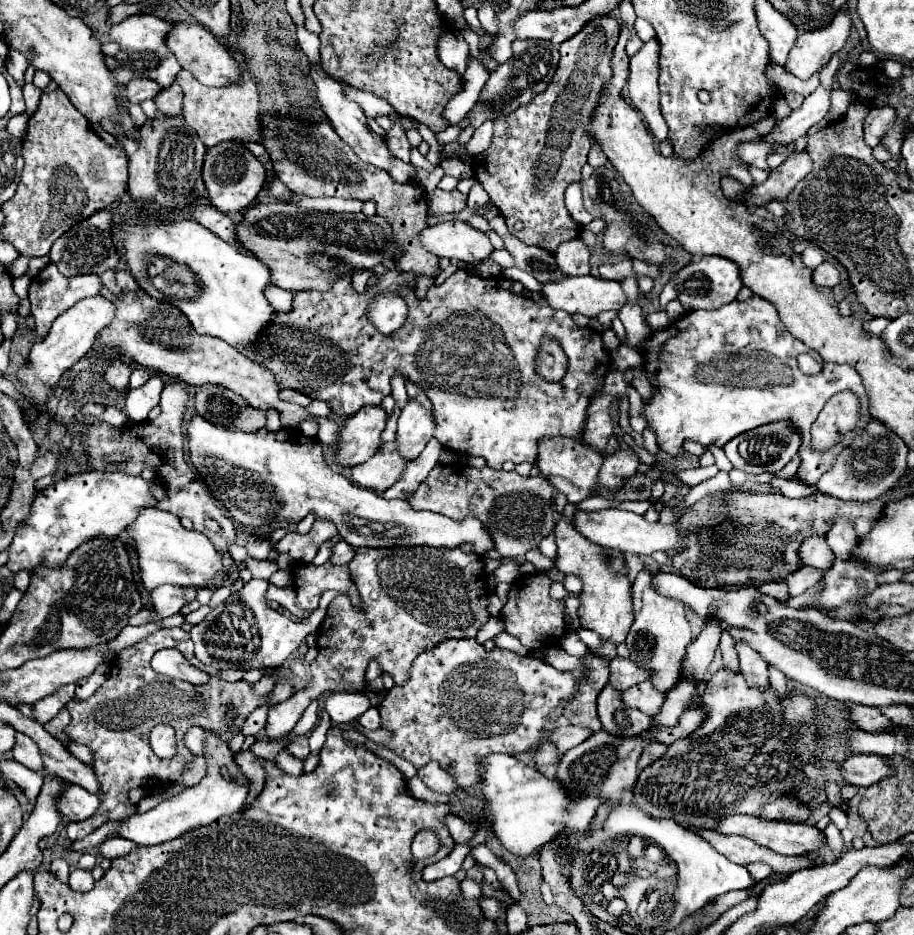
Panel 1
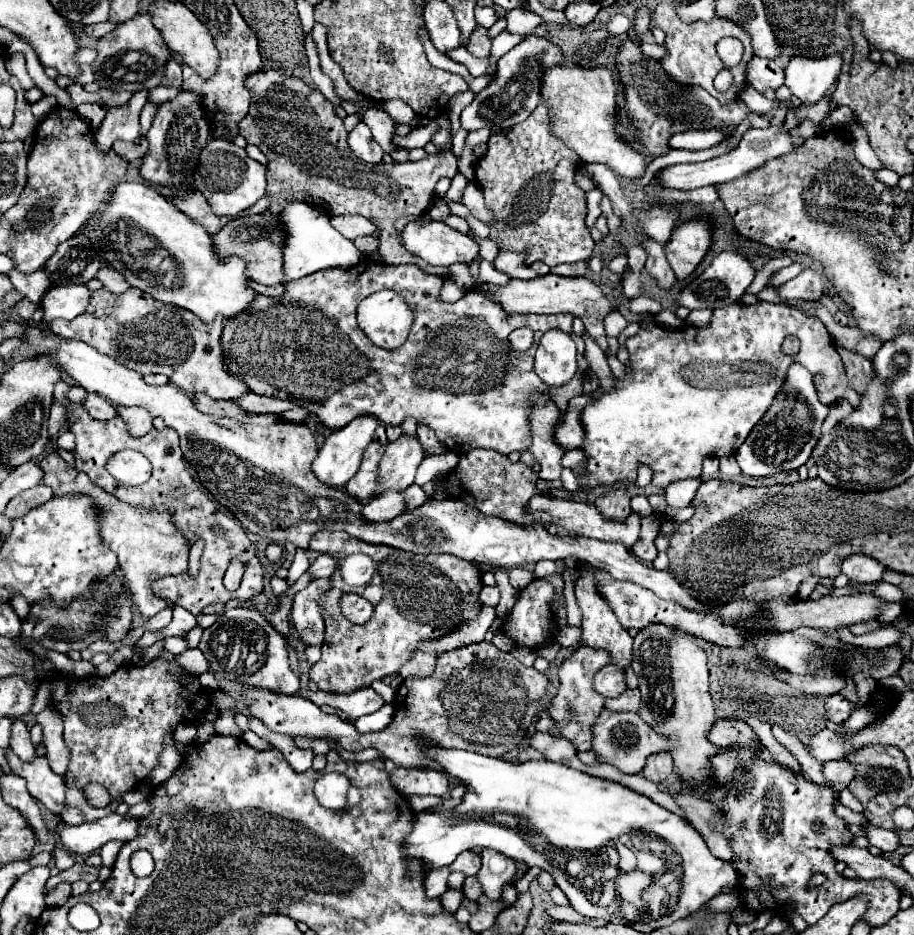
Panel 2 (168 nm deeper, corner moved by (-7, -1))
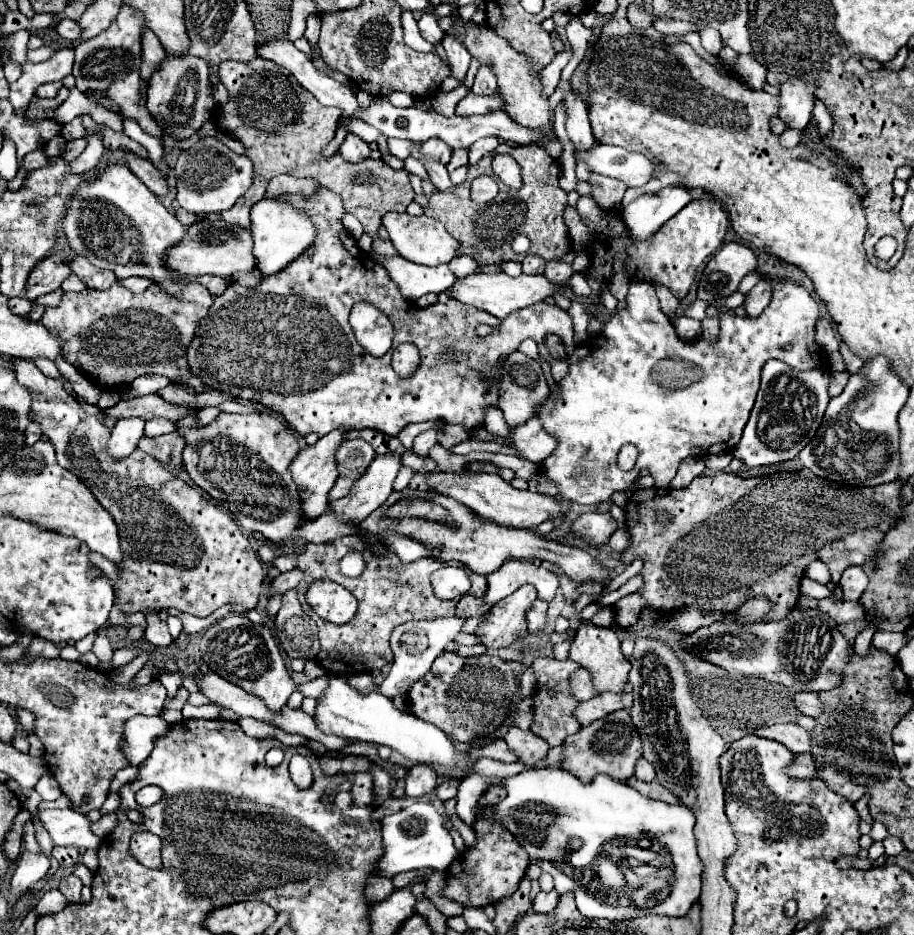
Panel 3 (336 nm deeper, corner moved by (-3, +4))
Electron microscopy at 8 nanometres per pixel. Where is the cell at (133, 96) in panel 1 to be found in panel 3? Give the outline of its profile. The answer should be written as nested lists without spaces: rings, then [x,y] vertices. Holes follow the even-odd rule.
[[[86,132],[84,140],[88,142],[88,146],[86,146],[86,150],[76,160],[72,160],[72,164],[70,164],[72,172],[84,172],[84,170],[90,170],[90,168],[98,166],[100,158],[106,152],[100,132]]]

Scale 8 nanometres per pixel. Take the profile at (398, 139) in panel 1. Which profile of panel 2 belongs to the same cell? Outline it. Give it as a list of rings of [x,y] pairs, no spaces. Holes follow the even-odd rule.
[[[370,109],[364,113],[362,121],[366,121],[366,125],[372,131],[372,137],[376,143],[380,143],[380,147],[384,149],[384,153],[392,153],[396,151],[396,147],[390,143],[394,137],[394,121],[390,119],[390,115],[382,109]]]

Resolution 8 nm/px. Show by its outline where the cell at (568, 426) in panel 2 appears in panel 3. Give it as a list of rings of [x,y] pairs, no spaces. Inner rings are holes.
[[[530,418],[524,426],[512,430],[514,448],[534,464],[540,464],[556,450],[556,438],[542,430],[542,422],[538,418]]]

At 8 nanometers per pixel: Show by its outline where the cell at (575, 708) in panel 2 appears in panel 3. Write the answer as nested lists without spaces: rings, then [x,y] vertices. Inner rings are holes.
[[[536,658],[534,660],[534,676],[536,676],[536,694],[534,694],[534,722],[530,730],[534,730],[536,736],[544,738],[550,746],[560,746],[570,734],[576,734],[582,726],[574,718],[574,708],[580,704],[574,694],[570,694],[570,674],[572,670],[578,670],[578,662],[556,660],[556,658]]]

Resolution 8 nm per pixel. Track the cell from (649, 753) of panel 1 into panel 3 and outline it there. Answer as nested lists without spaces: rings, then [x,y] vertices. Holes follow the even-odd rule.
[[[644,758],[638,760],[636,764],[636,774],[634,774],[638,780],[644,780],[644,782],[652,782],[656,778],[656,770],[654,770],[654,764],[652,762],[646,762]]]

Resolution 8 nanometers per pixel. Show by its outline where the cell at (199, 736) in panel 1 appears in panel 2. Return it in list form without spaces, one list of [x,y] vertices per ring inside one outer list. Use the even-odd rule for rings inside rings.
[[[182,723],[176,731],[174,731],[174,741],[176,743],[192,743],[196,739],[196,727],[190,723]]]

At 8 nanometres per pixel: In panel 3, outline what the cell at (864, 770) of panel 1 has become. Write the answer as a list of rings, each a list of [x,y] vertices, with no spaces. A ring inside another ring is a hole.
[[[798,754],[794,758],[794,764],[788,768],[788,774],[796,778],[816,778],[816,770],[816,762],[810,754]]]

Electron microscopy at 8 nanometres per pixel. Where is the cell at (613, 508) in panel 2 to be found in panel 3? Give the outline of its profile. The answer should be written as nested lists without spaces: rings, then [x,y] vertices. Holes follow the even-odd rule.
[[[588,512],[582,514],[574,524],[572,530],[576,534],[580,534],[586,542],[590,542],[590,546],[600,546],[606,544],[608,538],[612,536],[612,532],[616,532],[616,520],[612,518],[610,512]]]

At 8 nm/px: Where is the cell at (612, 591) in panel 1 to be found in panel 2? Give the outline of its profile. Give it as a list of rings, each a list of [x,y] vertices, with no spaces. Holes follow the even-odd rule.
[[[580,569],[582,577],[576,581],[574,585],[574,593],[576,593],[576,601],[578,607],[582,611],[582,637],[578,641],[578,645],[574,645],[574,649],[578,647],[592,647],[592,649],[604,649],[610,655],[610,663],[616,665],[620,671],[624,671],[630,663],[632,663],[632,637],[628,635],[628,631],[618,623],[614,611],[610,611],[608,603],[596,593],[594,587],[594,577],[588,569]]]

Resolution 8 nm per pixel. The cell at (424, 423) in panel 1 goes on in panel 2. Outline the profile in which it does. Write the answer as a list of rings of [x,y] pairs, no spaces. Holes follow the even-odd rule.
[[[402,435],[398,441],[386,445],[386,451],[378,465],[378,487],[372,497],[378,497],[386,491],[404,491],[410,487],[422,459],[424,451],[418,439]]]

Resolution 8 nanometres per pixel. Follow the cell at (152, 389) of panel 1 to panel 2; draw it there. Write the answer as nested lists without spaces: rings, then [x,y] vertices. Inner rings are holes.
[[[126,407],[126,411],[128,415],[124,415],[122,419],[132,437],[142,437],[152,429],[152,417],[148,411],[142,411],[140,407]]]

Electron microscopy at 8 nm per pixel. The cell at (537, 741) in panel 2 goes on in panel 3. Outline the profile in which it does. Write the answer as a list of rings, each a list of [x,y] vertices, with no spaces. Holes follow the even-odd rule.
[[[516,726],[508,730],[504,740],[508,742],[510,750],[514,750],[526,766],[538,766],[550,750],[548,742],[544,742],[542,738],[536,738],[532,730],[520,730]]]

